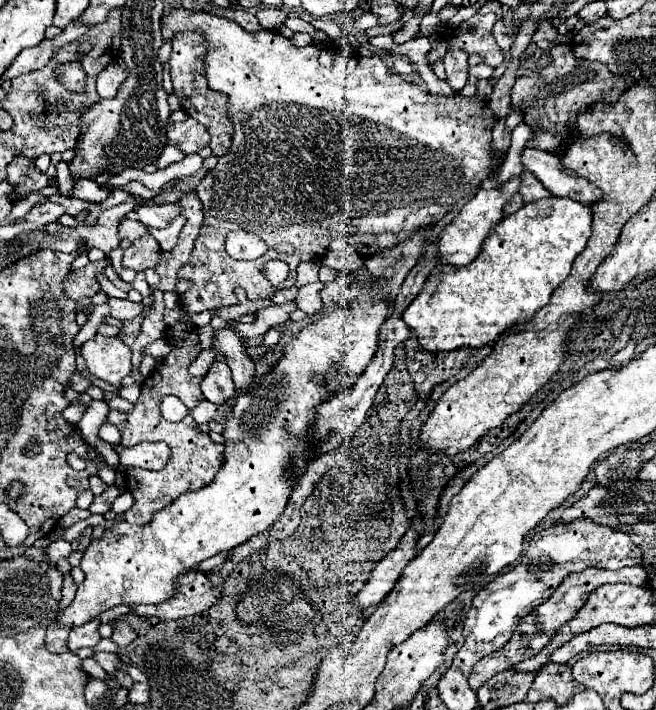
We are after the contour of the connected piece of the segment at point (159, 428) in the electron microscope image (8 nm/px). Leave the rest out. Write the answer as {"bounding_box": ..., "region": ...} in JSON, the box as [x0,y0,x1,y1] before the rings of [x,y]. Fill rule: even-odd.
{"bounding_box":[108,325,224,525],"region":[[[174,325],[166,333],[168,335],[164,335],[164,339],[174,347],[174,351],[170,355],[166,355],[164,361],[156,367],[156,371],[144,381],[140,399],[136,401],[134,409],[130,413],[122,413],[122,411],[110,411],[108,413],[108,421],[122,431],[122,441],[120,441],[122,447],[134,447],[142,441],[164,441],[170,447],[170,459],[168,459],[168,465],[164,469],[148,471],[148,469],[132,467],[124,473],[126,489],[134,495],[134,505],[124,513],[124,519],[128,523],[138,523],[138,525],[148,523],[156,509],[170,505],[178,495],[206,487],[212,481],[212,477],[216,477],[216,473],[222,465],[224,445],[212,443],[210,437],[198,429],[198,425],[194,423],[194,419],[190,415],[186,415],[180,423],[170,423],[160,415],[160,403],[166,395],[174,395],[174,397],[182,399],[182,403],[188,409],[196,407],[204,399],[204,395],[200,391],[202,379],[188,375],[188,365],[200,353],[194,327]],[[170,331],[182,333],[182,335],[170,335]]]}

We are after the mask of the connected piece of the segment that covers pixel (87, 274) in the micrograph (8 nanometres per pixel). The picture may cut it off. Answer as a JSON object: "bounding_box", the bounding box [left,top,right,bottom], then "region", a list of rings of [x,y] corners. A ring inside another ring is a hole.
{"bounding_box":[66,259,106,299],"region":[[[106,259],[104,261],[96,261],[96,263],[90,263],[88,267],[84,267],[82,271],[72,271],[68,277],[66,277],[66,295],[70,299],[84,299],[84,297],[92,297],[96,295],[98,291],[102,291],[102,287],[98,285],[96,281],[96,275],[100,275],[106,267]]]}

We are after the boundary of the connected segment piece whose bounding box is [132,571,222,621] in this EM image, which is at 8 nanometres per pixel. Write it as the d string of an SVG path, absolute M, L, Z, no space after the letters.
M186 573L176 581L176 597L160 603L160 607L132 607L136 615L142 617L158 617L160 621L184 619L192 617L210 605L214 605L220 597L222 587L214 587L210 583L210 573Z

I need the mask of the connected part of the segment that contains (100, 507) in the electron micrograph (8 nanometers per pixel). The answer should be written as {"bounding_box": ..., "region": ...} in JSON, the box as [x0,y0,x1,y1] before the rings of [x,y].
{"bounding_box":[90,485,122,515],"region":[[[110,485],[104,493],[94,495],[94,501],[92,501],[92,505],[90,505],[90,511],[92,511],[92,513],[100,513],[100,515],[104,515],[106,511],[110,511],[110,509],[112,509],[114,499],[116,499],[116,497],[120,497],[120,495],[122,495],[120,487]]]}

